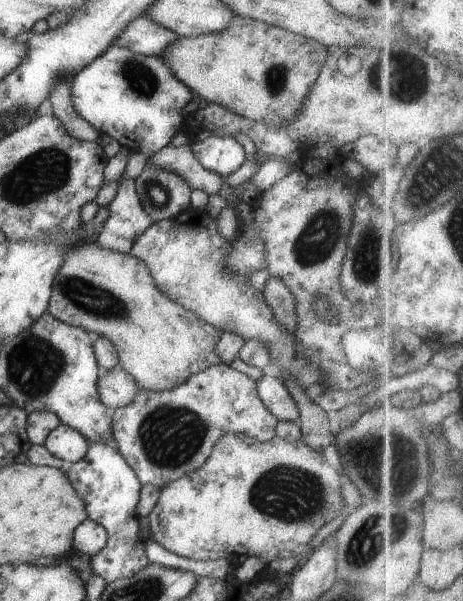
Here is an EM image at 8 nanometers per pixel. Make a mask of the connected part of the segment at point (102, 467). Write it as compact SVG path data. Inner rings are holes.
M87 441L86 456L75 464L67 464L63 471L70 480L74 492L82 498L88 519L100 524L106 530L108 538L106 546L88 560L91 562L93 574L102 576L108 584L118 578L130 578L149 564L144 552L145 544L138 536L140 518L136 514L142 484L138 482L134 470L126 463L113 442Z

